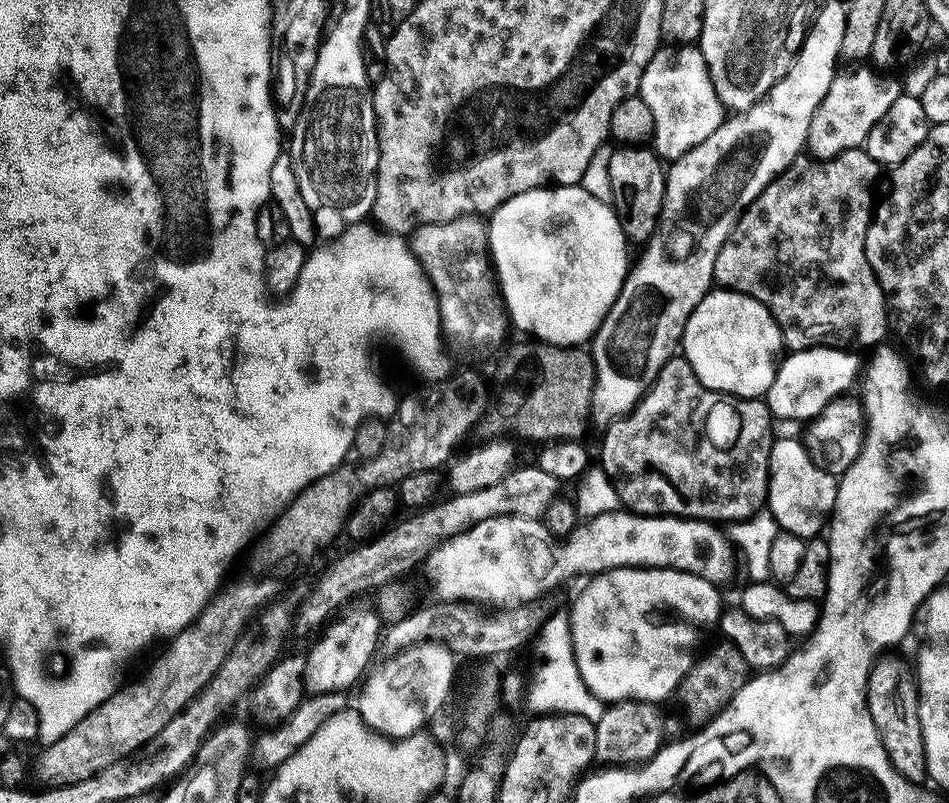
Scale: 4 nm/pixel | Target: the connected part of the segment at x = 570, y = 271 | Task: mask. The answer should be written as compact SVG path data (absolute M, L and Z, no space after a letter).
M545 186L535 188L529 192L518 194L510 198L505 204L500 204L491 213L487 221L488 247L490 259L494 265L496 279L500 285L500 294L504 298L504 307L508 314L511 327L516 328L517 333L531 334L535 339L544 340L547 344L563 344L565 346L584 346L595 336L600 324L606 318L610 306L618 298L618 294L624 285L630 271L630 259L628 260L628 248L630 242L624 236L620 220L616 217L616 210L607 199L599 200L592 192L587 192L584 186Z

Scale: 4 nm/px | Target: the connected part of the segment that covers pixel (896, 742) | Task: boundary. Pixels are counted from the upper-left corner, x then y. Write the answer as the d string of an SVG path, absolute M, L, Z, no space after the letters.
M884 656L873 663L868 675L868 709L870 718L874 718L874 726L882 738L882 746L888 751L888 757L895 768L905 774L912 772L927 773L928 763L924 753L924 739L920 729L920 693L916 686L916 673L913 665L908 664L900 656Z

